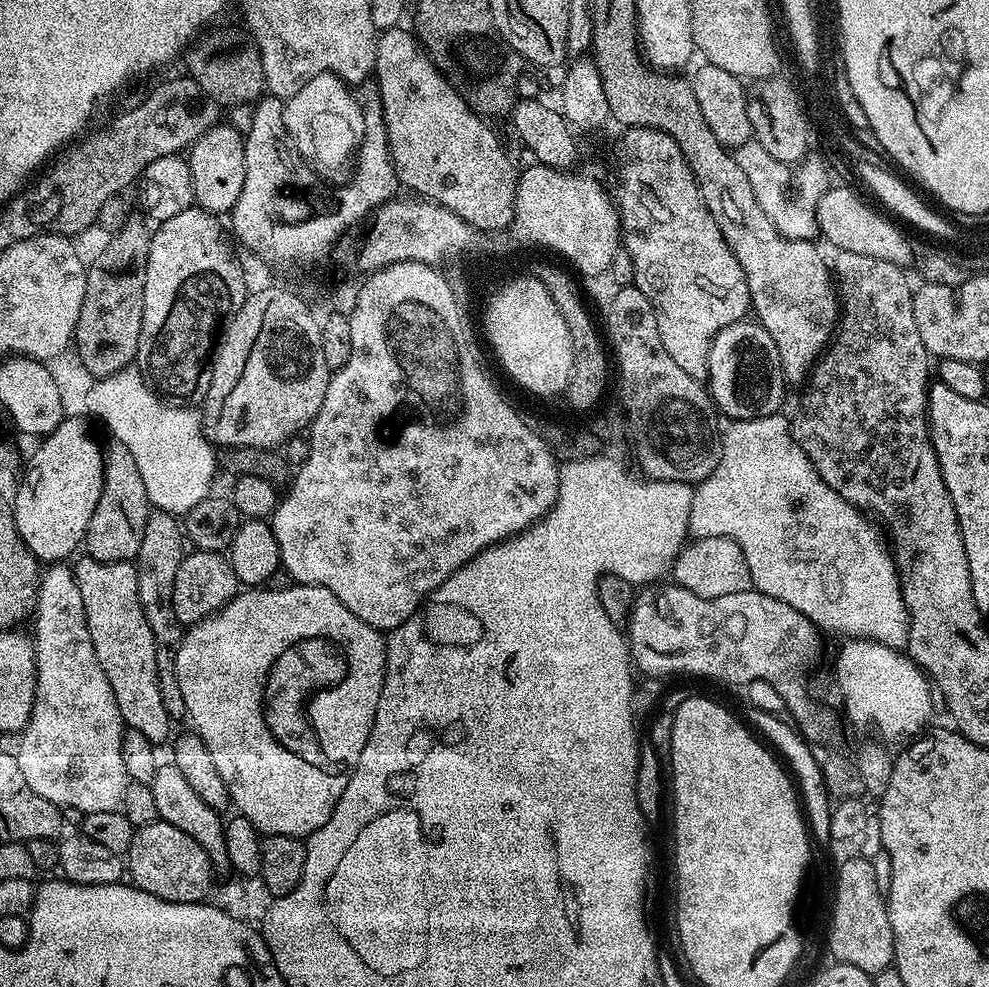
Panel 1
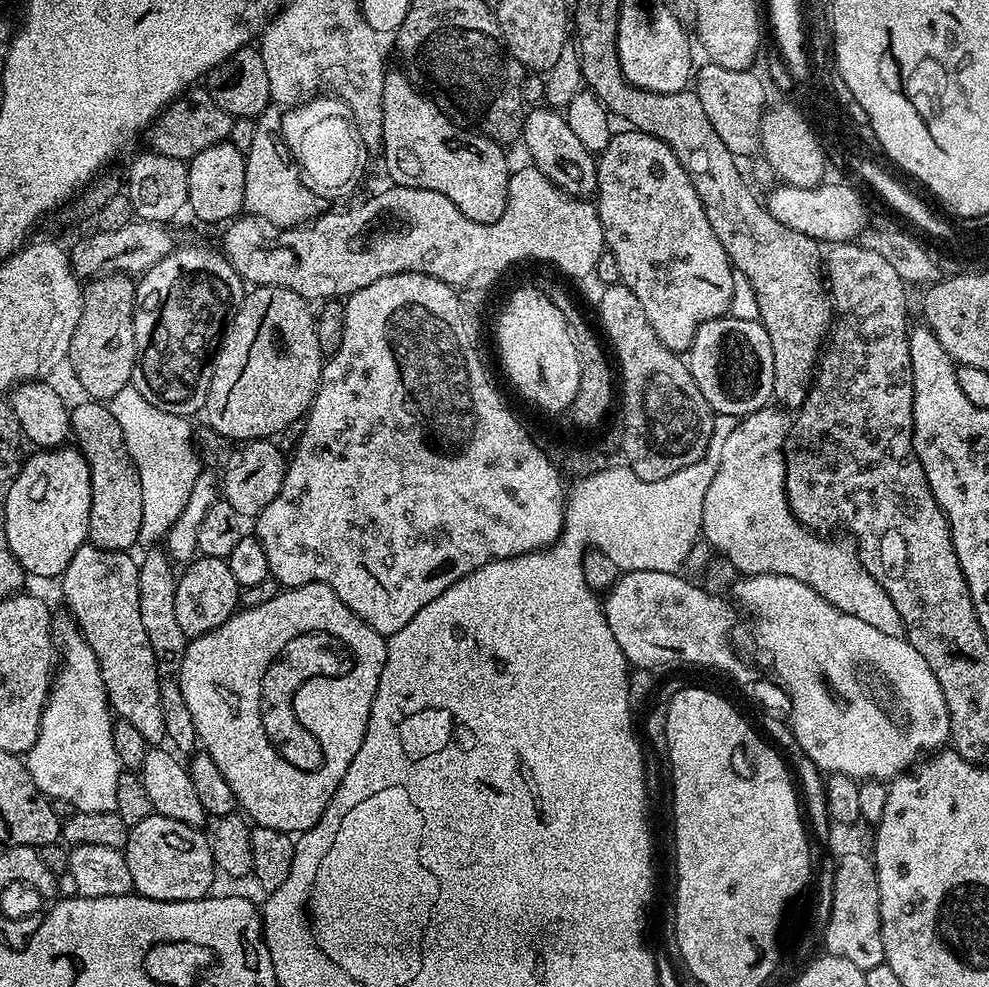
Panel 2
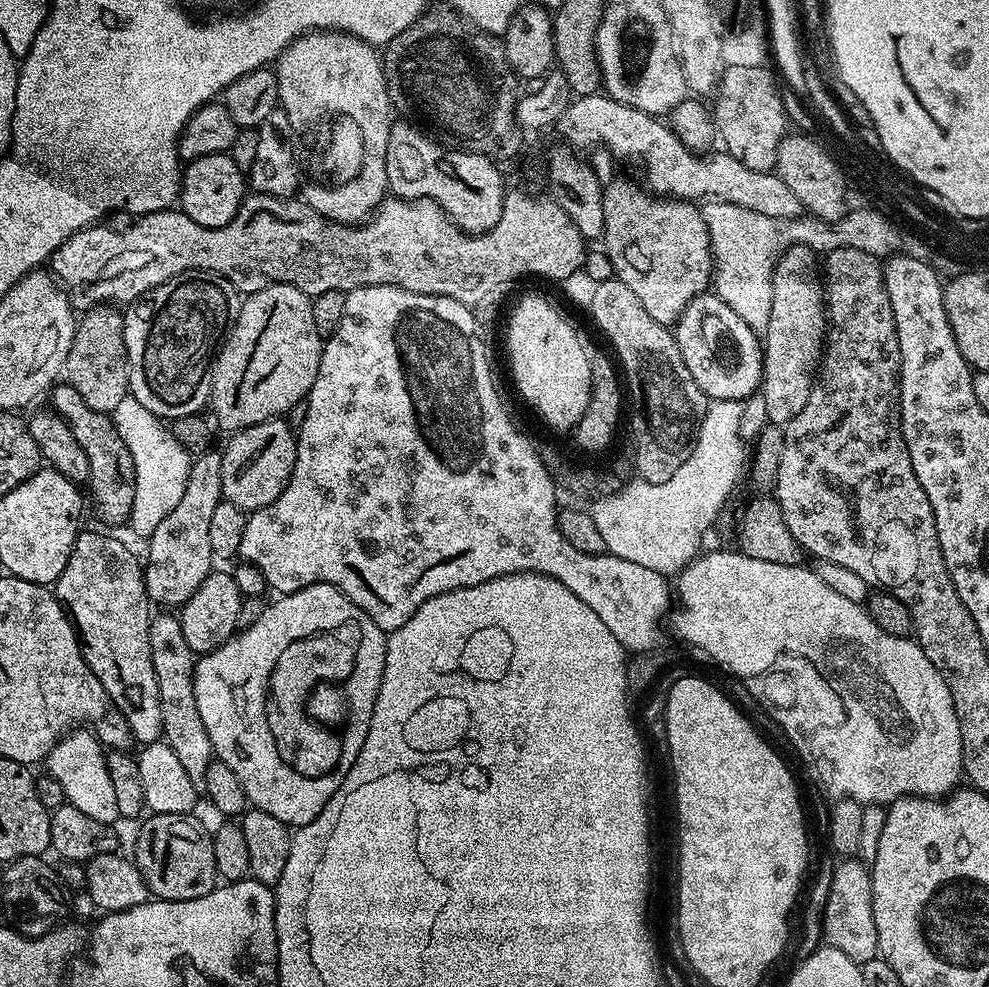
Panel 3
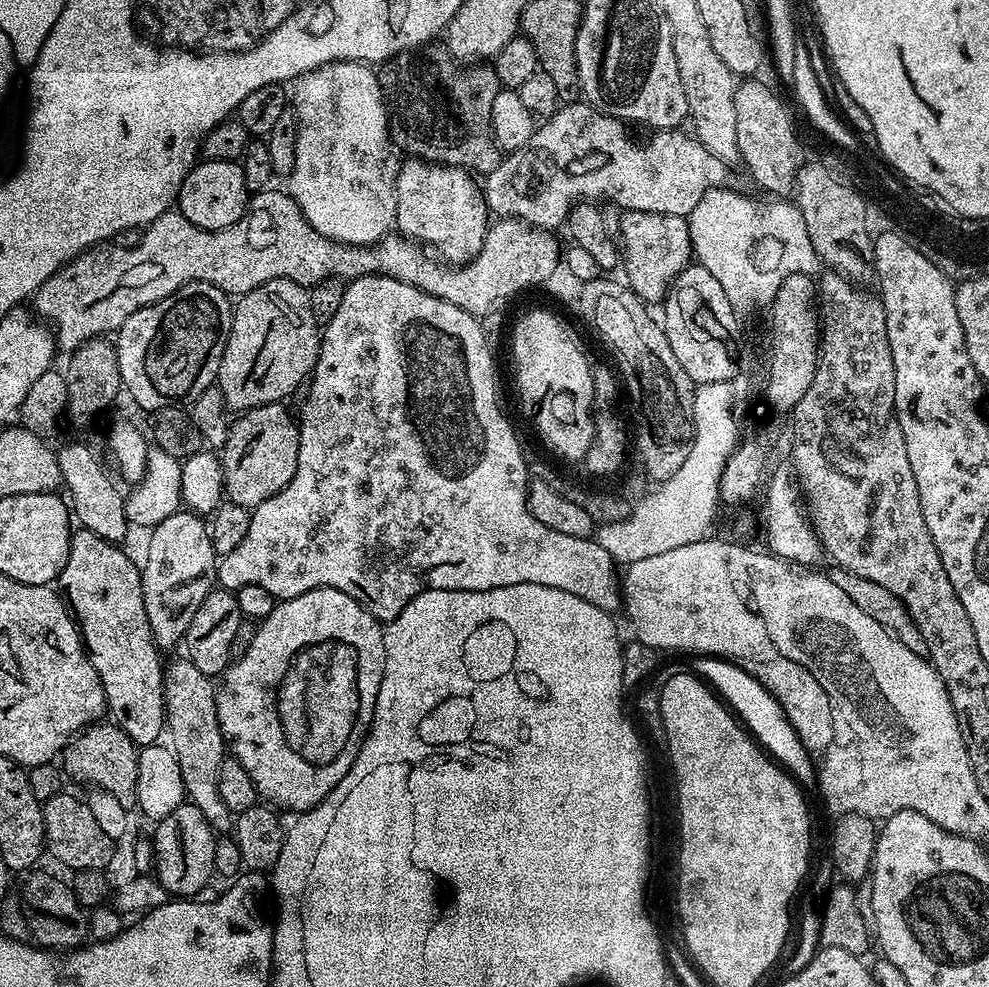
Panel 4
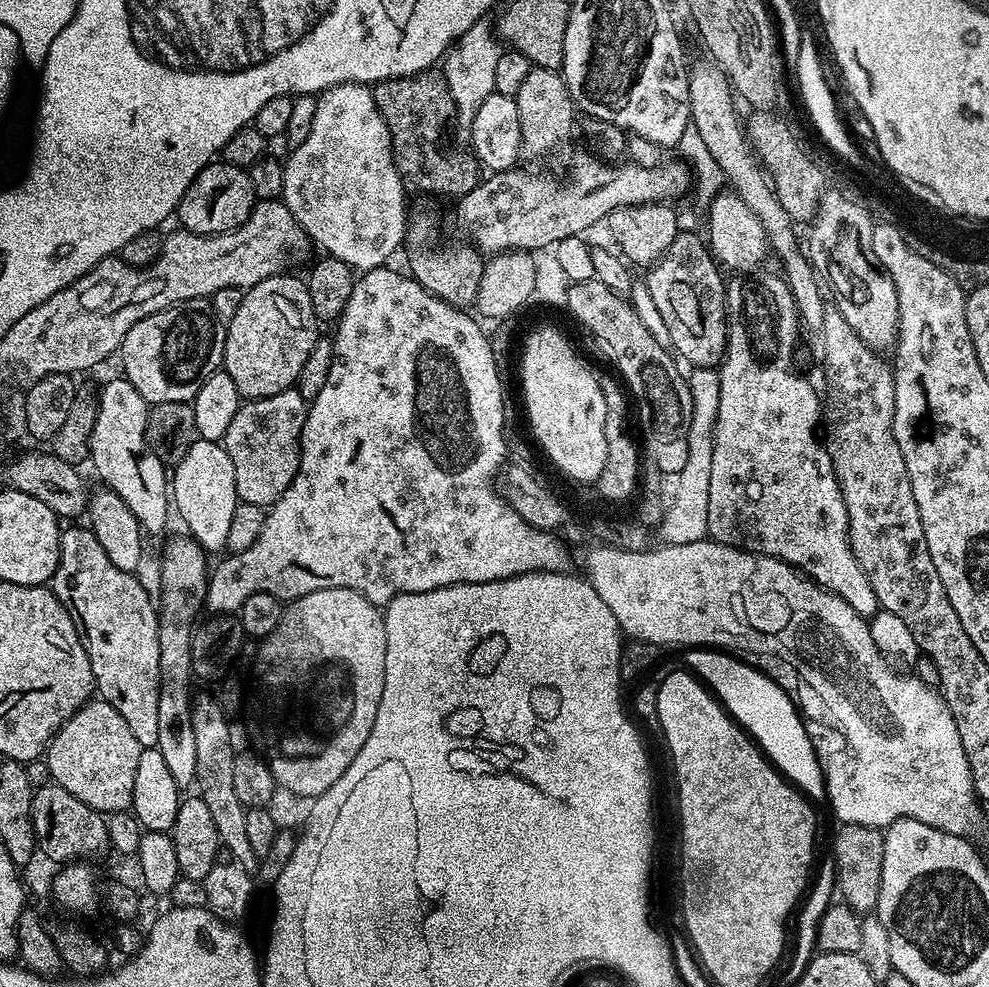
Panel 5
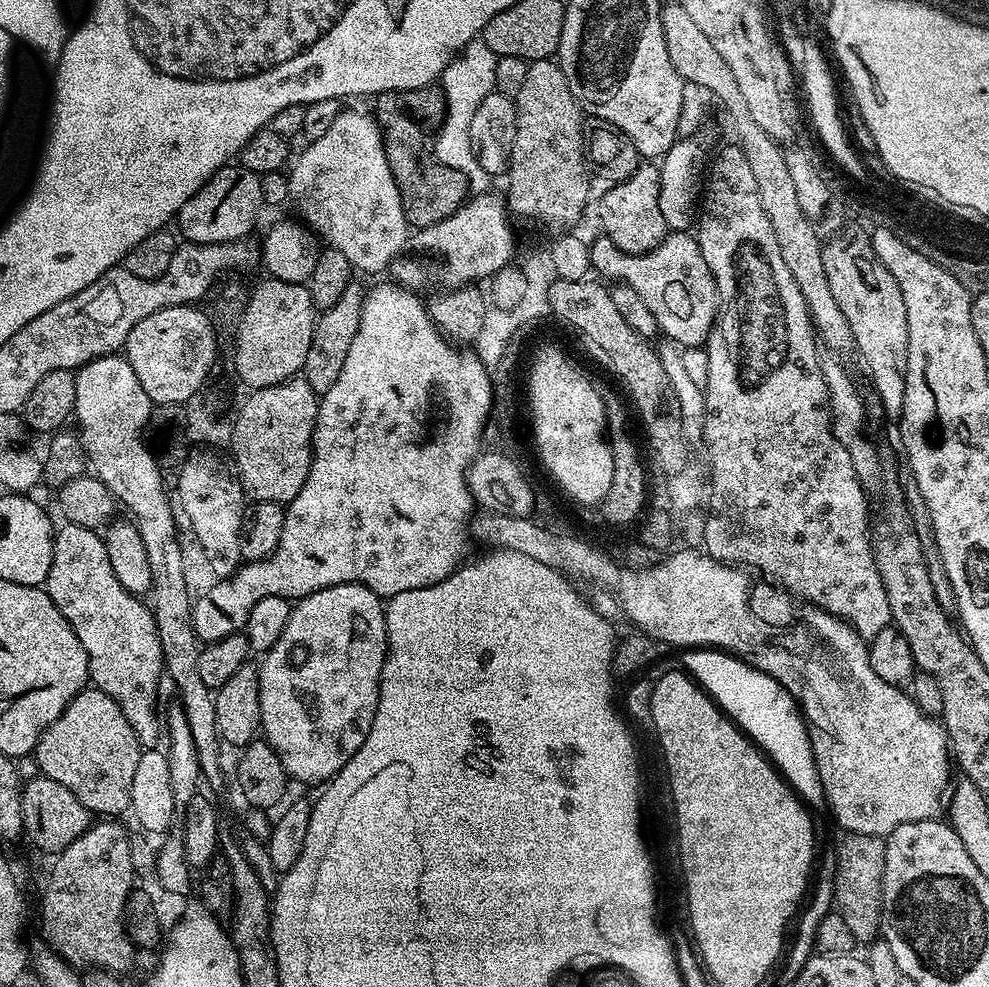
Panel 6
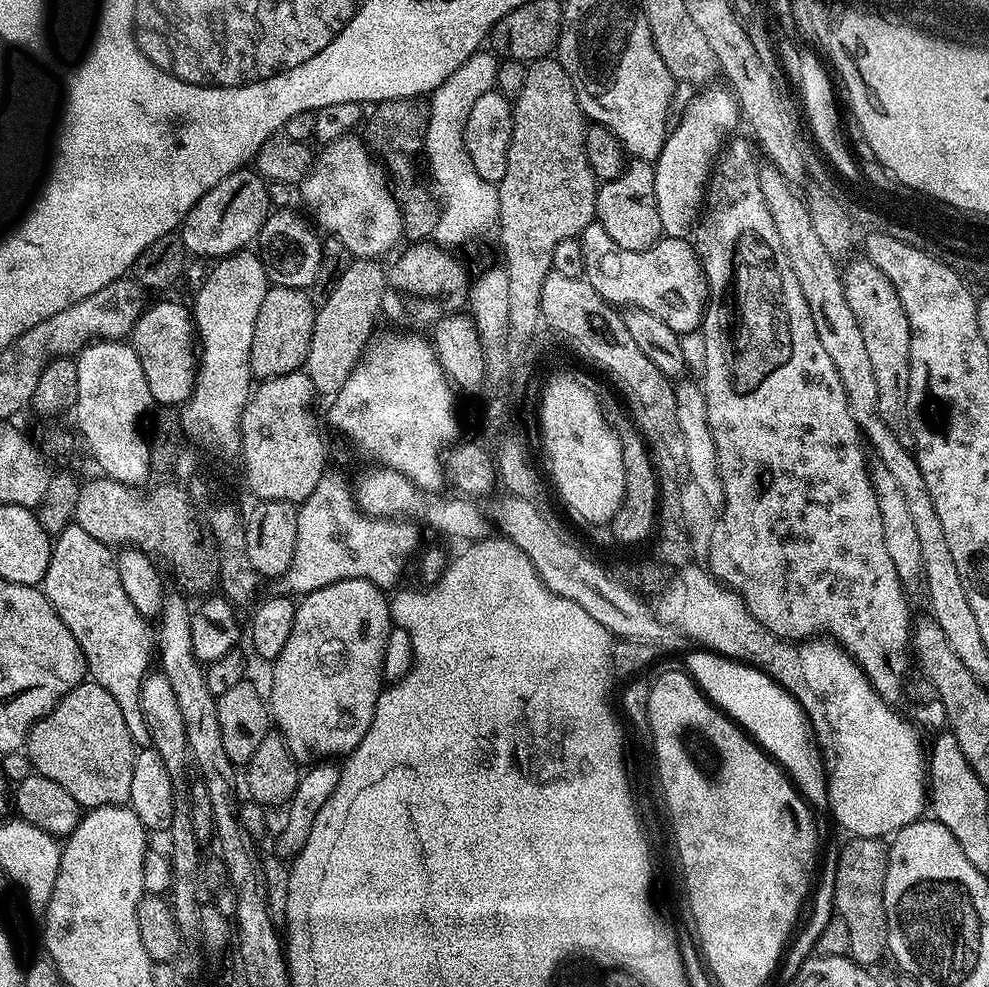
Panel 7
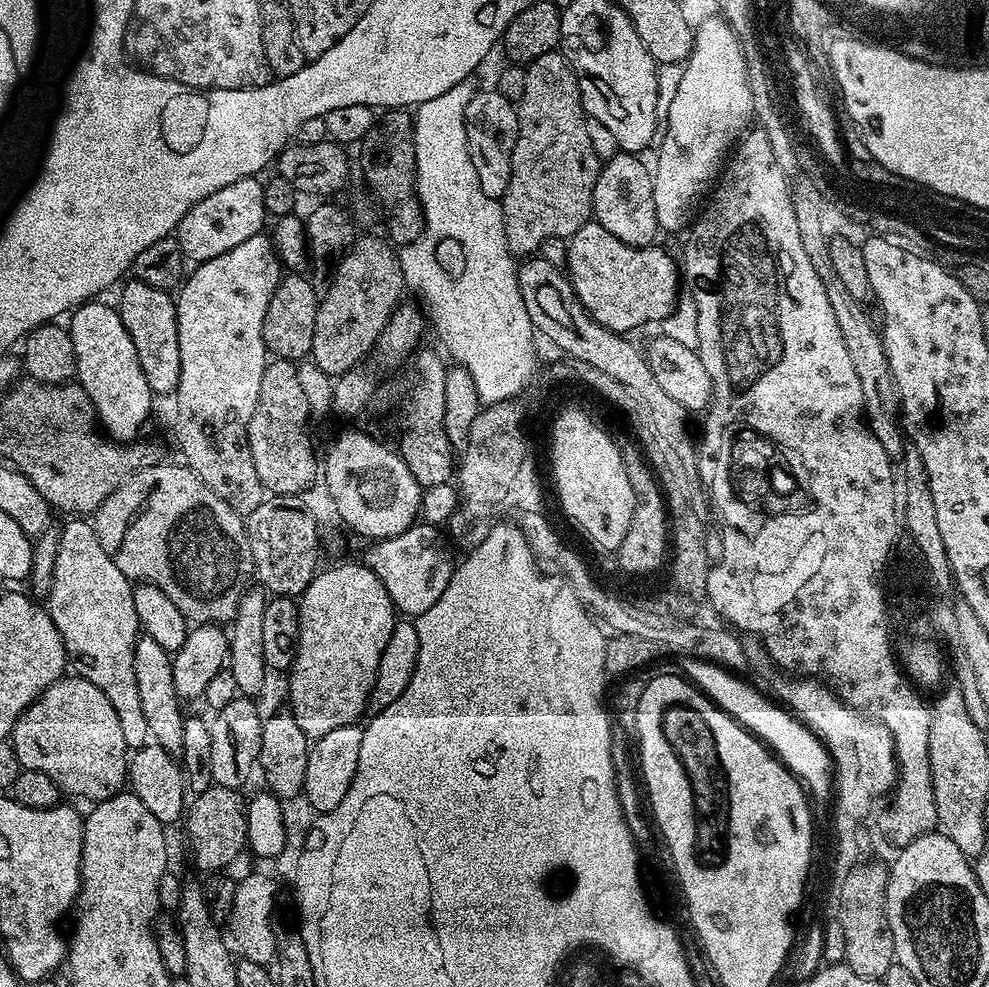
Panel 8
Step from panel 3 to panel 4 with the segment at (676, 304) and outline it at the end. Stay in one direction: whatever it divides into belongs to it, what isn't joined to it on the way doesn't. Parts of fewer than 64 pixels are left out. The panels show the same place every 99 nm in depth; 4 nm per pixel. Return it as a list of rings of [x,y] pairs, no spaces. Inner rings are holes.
[[[624,212],[621,217],[618,240],[622,245],[622,271],[628,275],[626,283],[645,302],[663,301],[676,275],[693,259],[687,219],[649,212]]]

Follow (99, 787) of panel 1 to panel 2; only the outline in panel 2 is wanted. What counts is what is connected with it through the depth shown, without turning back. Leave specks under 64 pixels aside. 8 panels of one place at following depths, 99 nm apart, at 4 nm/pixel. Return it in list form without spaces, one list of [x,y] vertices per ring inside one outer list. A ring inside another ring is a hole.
[[[56,614],[52,617],[52,638],[58,649],[58,667],[54,672],[52,689],[48,691],[48,700],[42,710],[38,738],[26,753],[28,772],[45,796],[52,800],[66,798],[66,802],[74,802],[77,812],[114,812],[114,793],[118,790],[122,765],[114,750],[112,705],[108,702],[94,650],[90,650],[86,638],[71,615],[63,615]]]

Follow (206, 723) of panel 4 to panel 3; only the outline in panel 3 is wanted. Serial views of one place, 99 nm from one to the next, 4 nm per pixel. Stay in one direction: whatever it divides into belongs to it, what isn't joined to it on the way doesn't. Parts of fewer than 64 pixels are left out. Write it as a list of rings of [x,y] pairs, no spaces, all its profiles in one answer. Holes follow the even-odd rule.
[[[168,610],[160,613],[161,616],[153,615],[150,619],[150,658],[154,658],[154,678],[158,678],[158,698],[162,702],[162,740],[170,746],[170,750],[174,750],[186,774],[190,774],[190,782],[200,786],[206,778],[206,770],[213,762],[214,753],[210,734],[206,734],[206,725],[198,714],[198,702],[194,702],[197,657],[190,646],[186,646],[179,615]]]

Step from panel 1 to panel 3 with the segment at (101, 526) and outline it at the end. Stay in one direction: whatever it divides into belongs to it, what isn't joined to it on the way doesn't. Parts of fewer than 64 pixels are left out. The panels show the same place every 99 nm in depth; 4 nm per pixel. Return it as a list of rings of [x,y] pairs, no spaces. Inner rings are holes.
[[[67,382],[57,383],[51,389],[51,396],[51,411],[59,414],[66,426],[70,426],[70,434],[74,434],[78,446],[82,446],[82,451],[86,454],[86,462],[90,462],[90,474],[86,482],[88,486],[92,486],[91,507],[92,504],[96,507],[97,514],[105,520],[106,525],[123,525],[132,515],[136,475],[134,458],[130,458],[130,450],[126,450],[126,442],[122,442],[122,434],[118,434],[109,413],[86,406],[82,394],[78,394],[78,390],[74,390],[74,386]]]

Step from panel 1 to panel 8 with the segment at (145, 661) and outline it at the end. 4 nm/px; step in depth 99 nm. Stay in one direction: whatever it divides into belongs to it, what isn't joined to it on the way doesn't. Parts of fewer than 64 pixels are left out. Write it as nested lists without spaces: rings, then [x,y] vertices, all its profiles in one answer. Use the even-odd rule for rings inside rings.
[[[87,519],[69,520],[72,521],[65,528],[59,529],[58,558],[54,562],[54,578],[46,607],[68,651],[71,671],[86,678],[86,682],[94,682],[94,686],[110,698],[110,706],[118,713],[126,746],[130,750],[142,748],[149,743],[150,735],[134,678],[134,646],[142,632],[134,610],[134,584],[110,562],[110,554],[102,550],[96,529],[89,521],[88,524],[84,521]]]

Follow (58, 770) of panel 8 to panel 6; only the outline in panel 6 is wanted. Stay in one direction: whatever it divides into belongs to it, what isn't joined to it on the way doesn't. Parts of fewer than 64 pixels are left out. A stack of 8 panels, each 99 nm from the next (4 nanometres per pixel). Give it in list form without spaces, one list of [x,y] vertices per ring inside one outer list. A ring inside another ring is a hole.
[[[85,686],[79,694],[62,710],[56,719],[36,744],[35,757],[40,767],[40,775],[50,778],[60,785],[66,786],[82,806],[88,808],[89,813],[100,818],[120,818],[123,812],[127,813],[132,806],[130,786],[134,786],[134,773],[138,766],[138,758],[142,749],[138,738],[134,734],[134,726],[126,722],[126,714],[122,714],[122,706],[95,686]]]

